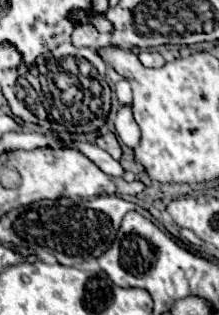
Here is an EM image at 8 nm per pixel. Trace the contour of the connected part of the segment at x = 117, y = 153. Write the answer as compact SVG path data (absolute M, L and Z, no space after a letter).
M107 133L107 135L101 135L97 141L95 141L101 149L105 149L113 159L121 159L121 147L117 143L117 137L113 133Z

